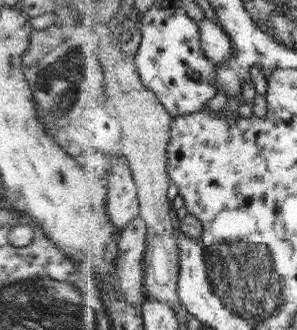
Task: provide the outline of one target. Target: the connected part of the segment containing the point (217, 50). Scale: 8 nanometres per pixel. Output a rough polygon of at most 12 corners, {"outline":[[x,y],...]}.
{"outline":[[219,21],[200,22],[203,49],[217,64],[234,53],[233,39]]}

